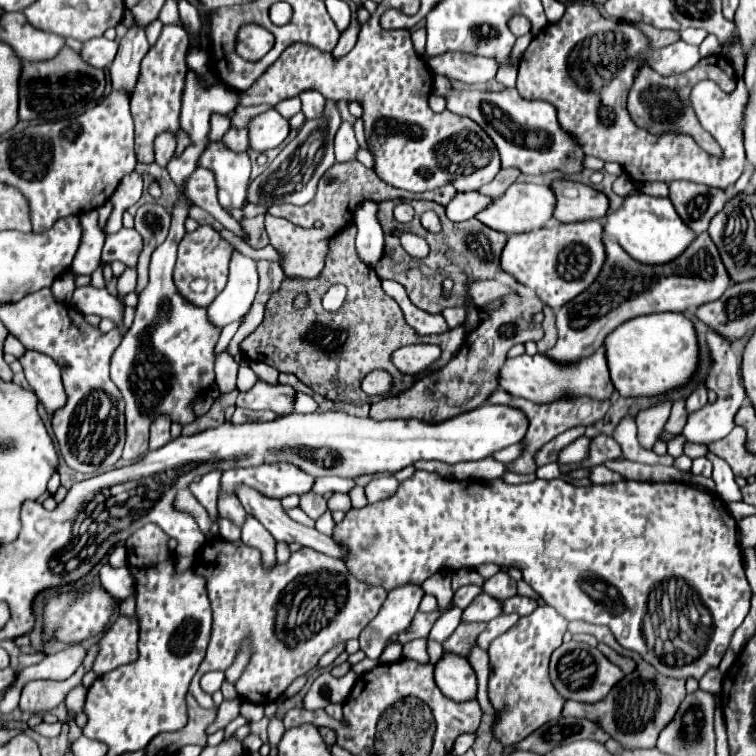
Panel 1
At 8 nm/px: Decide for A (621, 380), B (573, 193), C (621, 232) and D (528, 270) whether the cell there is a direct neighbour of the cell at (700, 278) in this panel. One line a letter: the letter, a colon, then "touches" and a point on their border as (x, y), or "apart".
A: touches (637, 317)
B: apart
C: touches (647, 264)
D: touches (594, 280)

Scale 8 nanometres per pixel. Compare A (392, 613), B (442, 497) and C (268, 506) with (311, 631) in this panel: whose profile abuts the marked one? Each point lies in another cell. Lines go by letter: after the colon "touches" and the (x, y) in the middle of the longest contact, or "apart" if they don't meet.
A: touches (373, 617)
B: touches (362, 581)
C: touches (322, 552)

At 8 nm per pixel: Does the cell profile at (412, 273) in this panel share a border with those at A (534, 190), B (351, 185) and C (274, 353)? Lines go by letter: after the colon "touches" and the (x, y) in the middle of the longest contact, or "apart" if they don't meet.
A: touches (491, 227)
B: touches (427, 200)
C: touches (377, 275)

